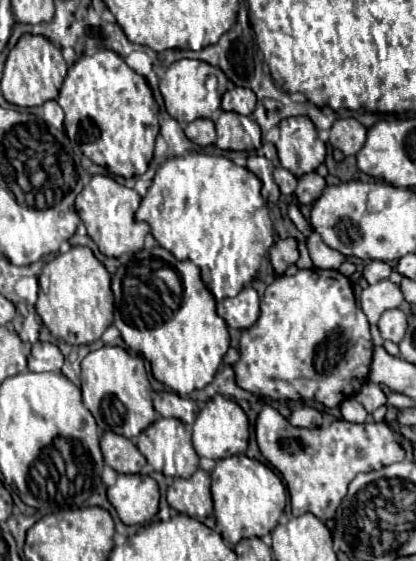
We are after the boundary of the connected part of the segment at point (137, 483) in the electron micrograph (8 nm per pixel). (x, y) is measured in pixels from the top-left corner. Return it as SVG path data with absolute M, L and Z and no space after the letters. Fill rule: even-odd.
M118 474L114 486L108 488L108 500L116 508L124 524L144 524L158 512L158 484L154 478L144 474Z

